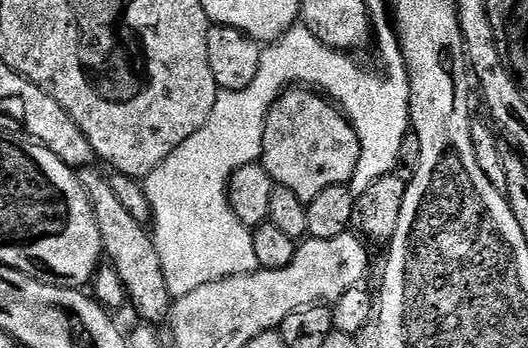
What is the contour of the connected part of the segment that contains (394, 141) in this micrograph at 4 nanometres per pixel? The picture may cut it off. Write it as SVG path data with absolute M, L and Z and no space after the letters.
M375 18L372 23L372 31L373 34L376 36L376 43L378 39L378 51L380 54L382 54L382 59L384 62L386 62L386 72L381 75L378 71L365 71L364 68L361 67L360 64L357 63L355 56L353 54L347 53L345 51L337 51L336 49L332 49L328 45L324 45L320 42L320 40L314 36L313 33L310 32L307 27L301 26L301 25L295 25L290 28L290 30L285 31L283 35L281 35L278 40L275 41L275 43L267 43L265 46L262 47L262 56L260 57L260 69L256 73L256 78L253 79L252 85L248 85L248 89L244 89L243 91L222 91L221 94L218 96L218 100L216 101L216 105L212 109L212 117L208 117L208 121L203 125L203 127L197 131L196 133L192 133L192 137L188 137L188 141L184 141L184 145L180 145L176 149L172 149L172 153L168 158L164 160L163 163L158 166L157 169L155 169L151 175L147 175L144 180L144 190L146 194L146 199L148 202L150 202L150 213L152 216L152 238L154 241L154 245L156 247L156 253L158 254L158 257L160 259L160 265L162 266L162 272L164 273L164 281L168 285L168 289L170 290L171 296L177 297L179 295L187 295L188 293L192 293L192 289L200 289L200 285L208 285L212 281L220 281L221 279L227 279L228 277L232 277L233 275L250 275L253 271L259 270L258 262L256 261L256 253L252 253L252 231L251 228L245 227L240 220L236 217L236 213L232 209L232 205L230 204L230 200L228 198L228 192L230 190L230 178L233 177L233 175L239 171L244 165L248 165L249 163L257 163L259 160L261 160L262 157L262 138L264 137L264 129L266 128L266 118L268 117L268 113L272 109L272 105L274 102L277 101L278 98L281 97L283 91L293 88L295 85L301 85L303 88L306 89L313 89L323 95L326 96L327 99L333 101L337 106L340 108L343 115L346 116L347 121L354 126L354 129L356 131L356 137L360 141L360 149L362 152L360 153L360 161L356 165L356 173L354 174L353 179L350 180L348 186L350 188L350 192L353 193L354 196L357 197L360 193L364 193L364 189L368 189L368 185L372 185L372 181L380 181L380 177L384 177L385 175L391 174L395 170L395 167L397 165L397 154L400 151L400 145L403 144L404 139L406 137L407 132L411 130L410 126L410 74L406 72L406 62L404 61L404 57L402 56L402 48L398 45L398 36L392 26L391 20L389 18L386 19L378 19Z

